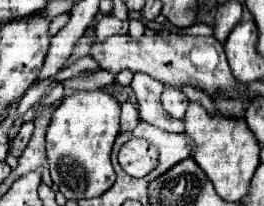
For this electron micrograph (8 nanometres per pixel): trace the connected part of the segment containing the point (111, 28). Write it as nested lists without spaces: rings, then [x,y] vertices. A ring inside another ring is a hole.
[[[103,16],[99,18],[97,26],[95,26],[95,38],[97,40],[107,40],[109,36],[115,36],[115,34],[125,34],[127,32],[127,22],[121,22],[117,20],[115,16]]]

